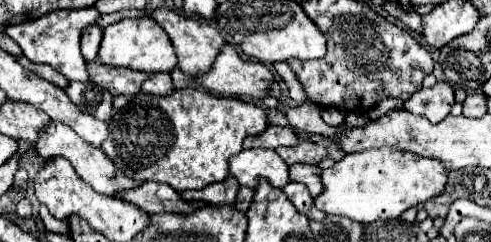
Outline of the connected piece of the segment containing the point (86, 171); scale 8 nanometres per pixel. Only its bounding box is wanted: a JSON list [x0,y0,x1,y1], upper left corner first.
[35,121,135,195]

